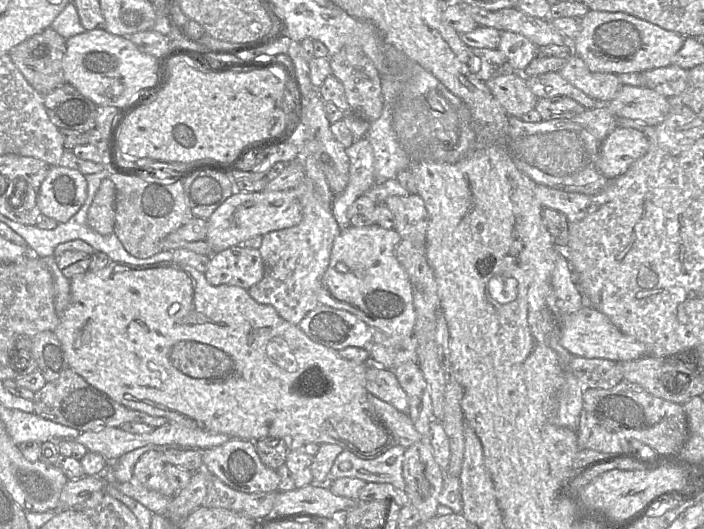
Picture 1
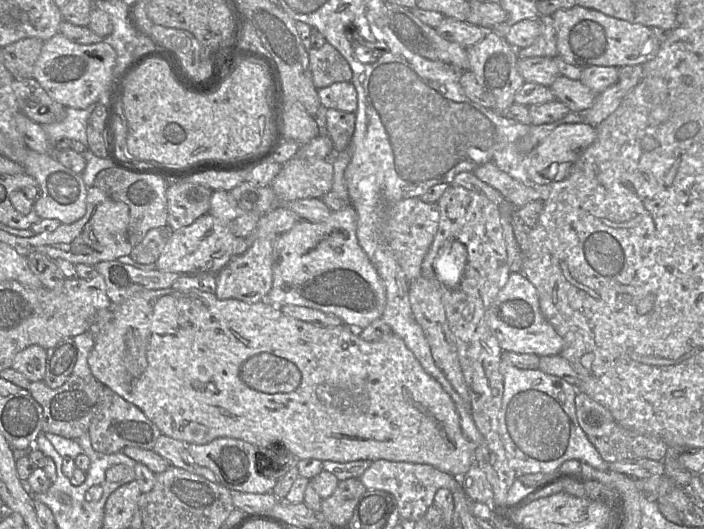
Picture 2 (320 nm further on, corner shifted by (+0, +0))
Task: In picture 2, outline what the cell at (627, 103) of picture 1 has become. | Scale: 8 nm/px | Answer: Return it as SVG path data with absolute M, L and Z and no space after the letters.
M559 75L550 85L550 89L556 99L563 102L574 113L590 108L597 95L580 80L573 80L564 75Z

